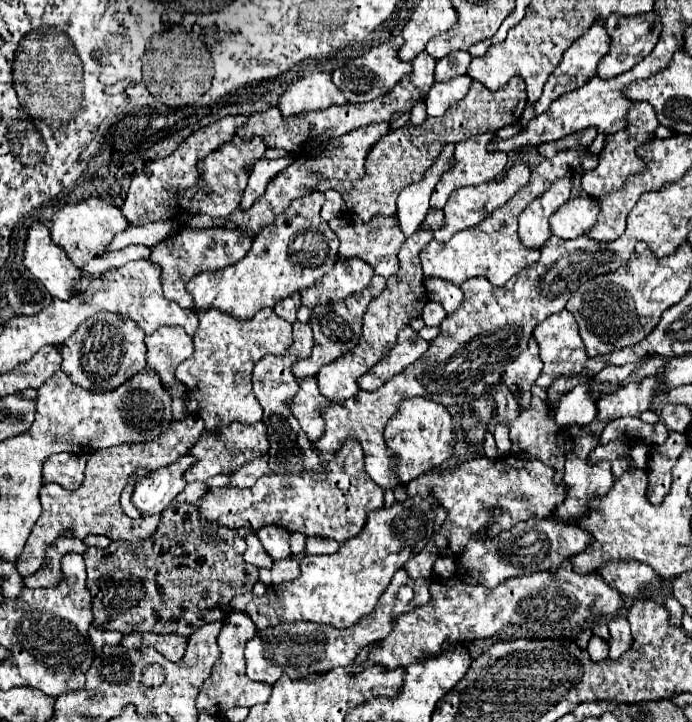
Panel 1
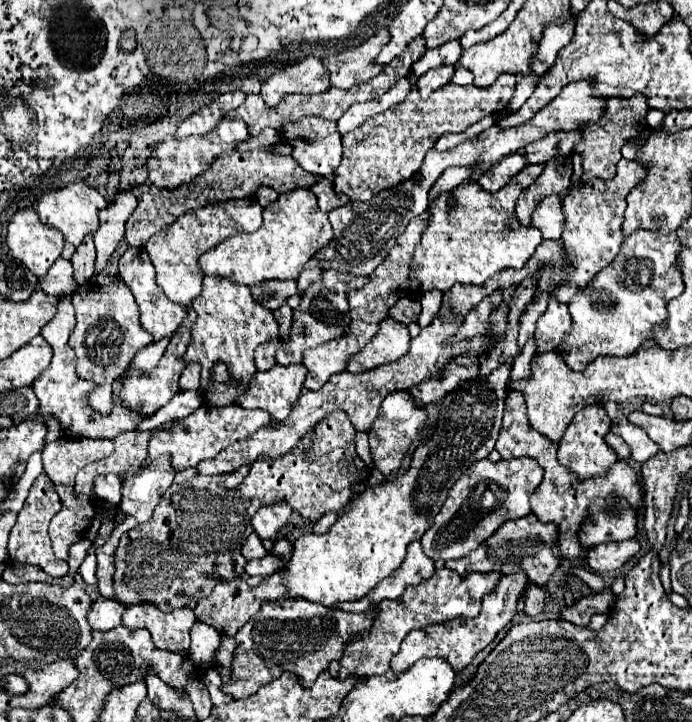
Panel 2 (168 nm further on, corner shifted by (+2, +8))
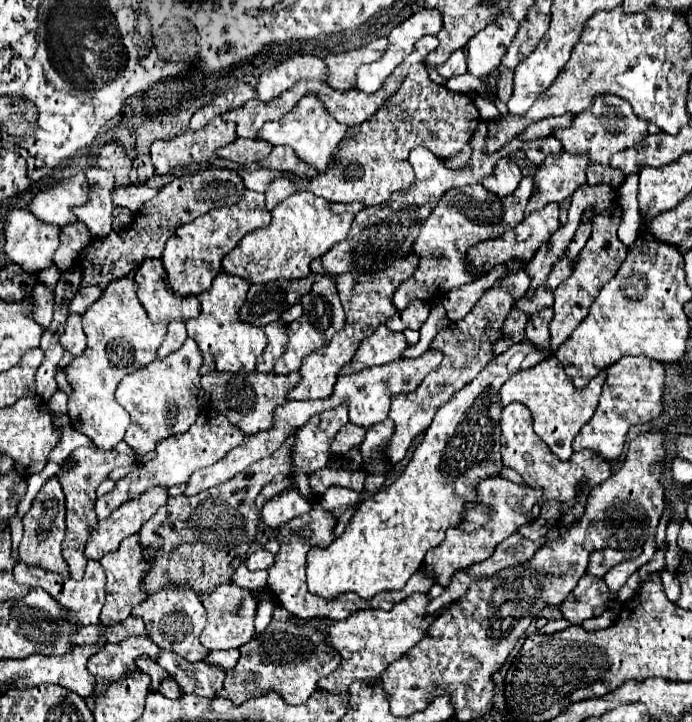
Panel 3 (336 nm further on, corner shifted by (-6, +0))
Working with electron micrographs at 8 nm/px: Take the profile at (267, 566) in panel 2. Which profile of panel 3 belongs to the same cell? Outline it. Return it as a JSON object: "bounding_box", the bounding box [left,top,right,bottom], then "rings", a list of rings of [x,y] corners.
{"bounding_box":[232,565,268,591],"rings":[[[240,565],[232,577],[232,583],[250,591],[258,591],[266,587],[266,579],[268,579],[266,571],[250,571],[246,565]]]}

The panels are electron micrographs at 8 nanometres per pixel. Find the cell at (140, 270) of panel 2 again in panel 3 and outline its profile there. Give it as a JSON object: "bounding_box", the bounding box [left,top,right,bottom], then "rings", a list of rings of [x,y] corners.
{"bounding_box":[134,259,200,323],"rings":[[[144,259],[136,269],[134,279],[138,283],[138,299],[152,323],[188,321],[200,315],[200,303],[196,297],[180,297],[168,287],[160,259]]]}

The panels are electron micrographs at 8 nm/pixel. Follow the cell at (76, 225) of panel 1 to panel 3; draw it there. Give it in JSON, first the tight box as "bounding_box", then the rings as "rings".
{"bounding_box":[30,173,88,227],"rings":[[[78,173],[56,187],[38,193],[30,203],[30,211],[44,223],[64,227],[78,221],[72,209],[84,203],[88,203],[88,179],[84,173]]]}

